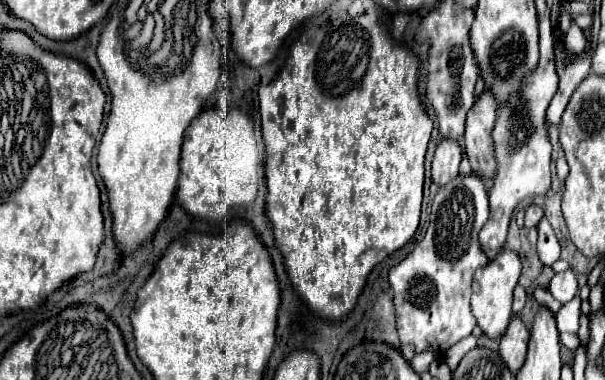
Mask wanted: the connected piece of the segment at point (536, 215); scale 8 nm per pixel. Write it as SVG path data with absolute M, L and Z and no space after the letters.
M531 205L527 207L527 213L525 213L525 227L537 227L537 223L541 221L543 217L543 209L539 205Z

